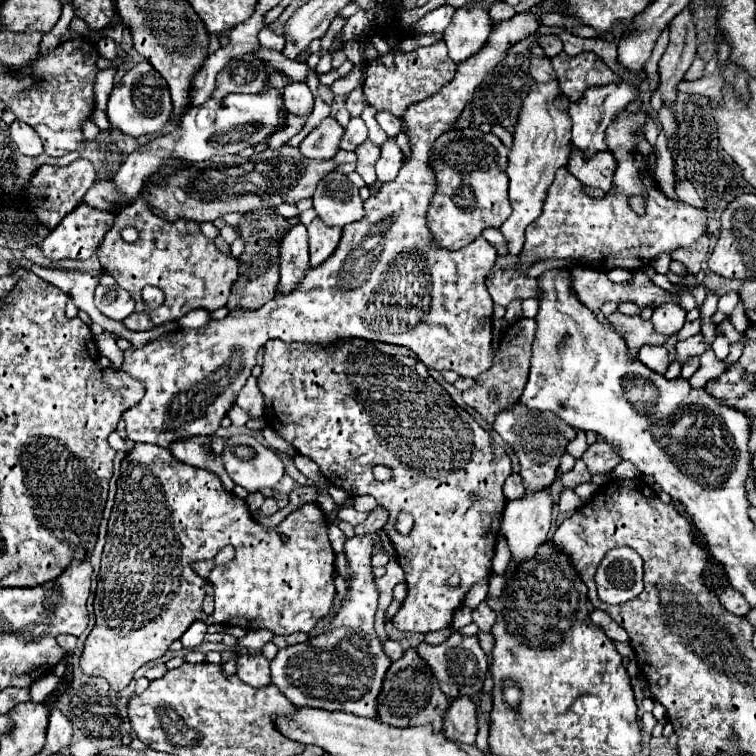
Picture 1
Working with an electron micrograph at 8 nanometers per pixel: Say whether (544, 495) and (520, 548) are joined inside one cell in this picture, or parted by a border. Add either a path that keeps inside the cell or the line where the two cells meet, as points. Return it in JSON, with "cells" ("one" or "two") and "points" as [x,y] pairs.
{"cells":"one","points":[[531,524]]}

